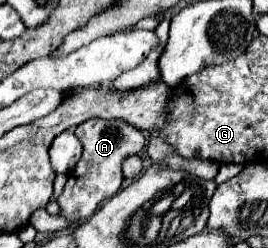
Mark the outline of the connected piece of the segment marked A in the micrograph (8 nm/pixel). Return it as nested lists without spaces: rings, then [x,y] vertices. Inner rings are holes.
[[[89,119],[75,129],[75,135],[83,145],[83,157],[75,167],[75,177],[67,179],[67,185],[57,203],[61,205],[63,217],[79,221],[91,217],[103,199],[109,199],[119,191],[123,183],[121,163],[125,157],[135,155],[143,149],[145,137],[137,127],[115,119]]]

